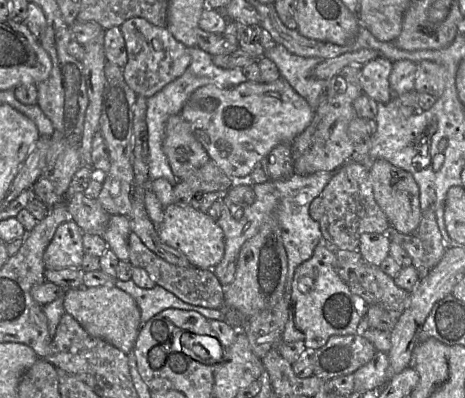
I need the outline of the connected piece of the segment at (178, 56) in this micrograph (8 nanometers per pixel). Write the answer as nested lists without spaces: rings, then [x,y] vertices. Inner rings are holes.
[[[131,18],[125,21],[122,31],[128,61],[122,68],[123,79],[137,94],[147,99],[154,96],[164,87],[181,77],[191,63],[189,48],[179,42],[167,27],[151,24],[144,18]]]

